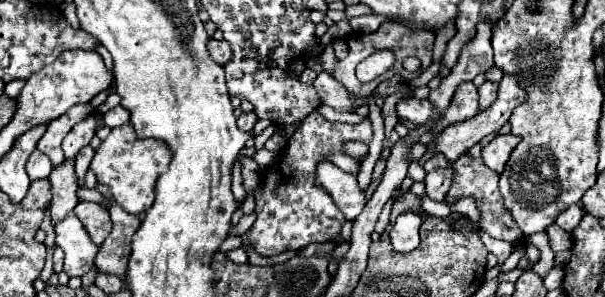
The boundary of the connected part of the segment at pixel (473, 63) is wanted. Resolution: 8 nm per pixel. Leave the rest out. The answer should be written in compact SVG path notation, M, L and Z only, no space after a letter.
M481 20L477 24L477 34L461 50L457 64L451 68L451 74L447 78L443 78L443 82L437 90L431 92L429 100L433 102L433 106L437 110L443 110L443 114L453 98L453 92L457 90L457 86L461 82L473 80L477 74L483 74L493 66L493 48L491 48L493 26L495 26L495 22L491 22L491 20Z

